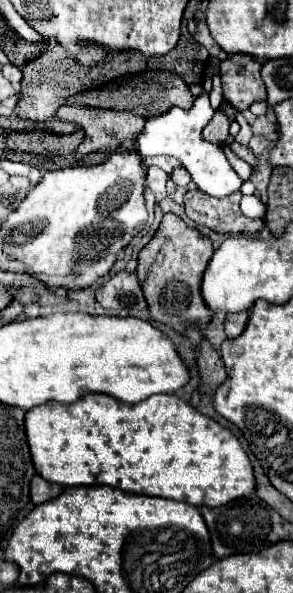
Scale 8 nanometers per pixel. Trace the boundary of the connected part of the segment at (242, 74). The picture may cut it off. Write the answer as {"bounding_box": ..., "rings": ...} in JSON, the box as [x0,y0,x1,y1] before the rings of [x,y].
{"bounding_box":[220,53,266,111],"rings":[[[232,53],[220,63],[224,99],[238,111],[246,111],[256,101],[266,101],[260,67],[256,57],[246,53]]]}

